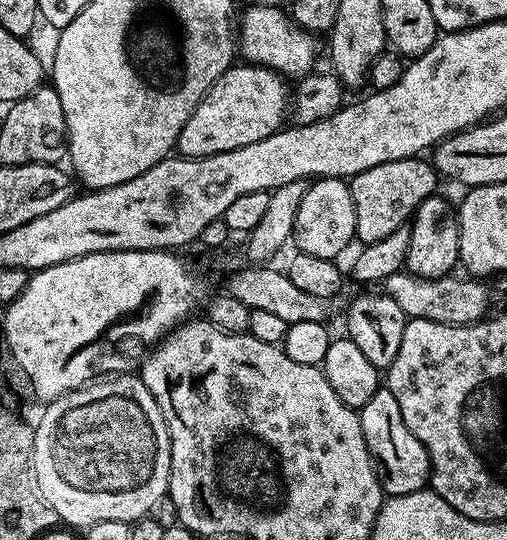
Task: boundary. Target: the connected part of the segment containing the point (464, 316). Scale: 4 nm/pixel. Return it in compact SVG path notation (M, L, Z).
M400 271L389 275L381 283L382 292L409 319L429 319L433 323L445 323L446 325L470 325L472 321L482 321L488 316L491 305L491 293L486 289L484 282L472 279L470 276L455 277L418 277L406 271Z

